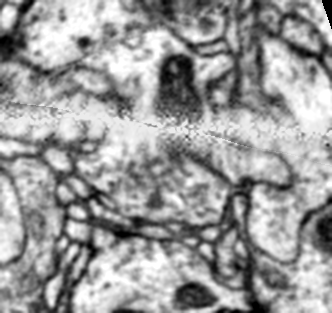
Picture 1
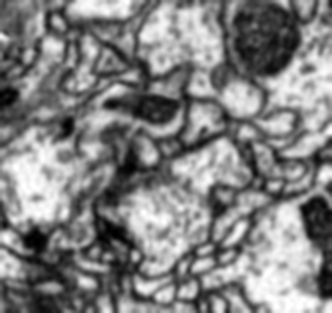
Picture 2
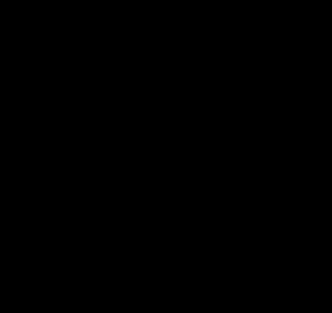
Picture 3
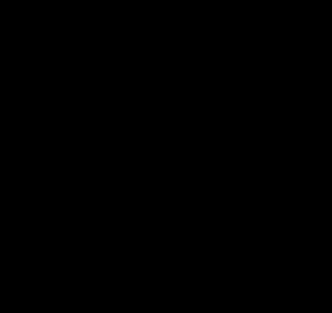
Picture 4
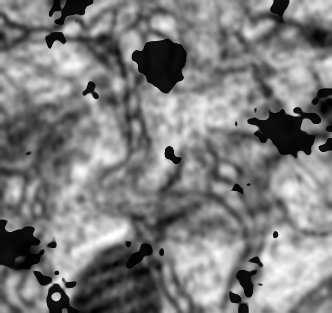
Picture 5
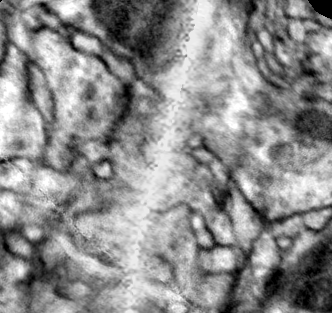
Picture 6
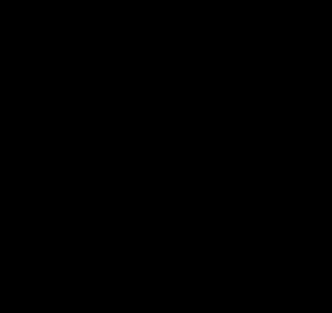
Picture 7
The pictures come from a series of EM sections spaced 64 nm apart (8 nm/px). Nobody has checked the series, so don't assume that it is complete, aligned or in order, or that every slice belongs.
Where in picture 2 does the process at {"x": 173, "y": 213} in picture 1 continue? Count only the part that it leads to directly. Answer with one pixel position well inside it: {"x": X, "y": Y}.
{"x": 164, "y": 217}

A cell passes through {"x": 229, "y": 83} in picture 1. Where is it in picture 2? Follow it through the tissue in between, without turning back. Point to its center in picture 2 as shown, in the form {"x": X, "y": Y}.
{"x": 108, "y": 64}

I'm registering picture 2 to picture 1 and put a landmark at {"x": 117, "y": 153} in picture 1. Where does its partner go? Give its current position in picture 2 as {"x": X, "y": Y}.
{"x": 154, "y": 233}

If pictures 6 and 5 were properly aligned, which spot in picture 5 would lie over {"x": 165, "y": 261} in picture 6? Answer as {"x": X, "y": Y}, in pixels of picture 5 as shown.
{"x": 222, "y": 53}

